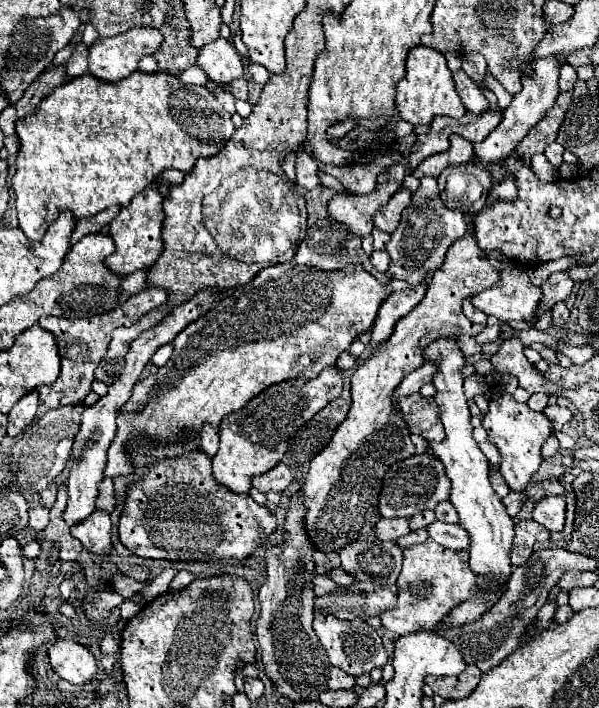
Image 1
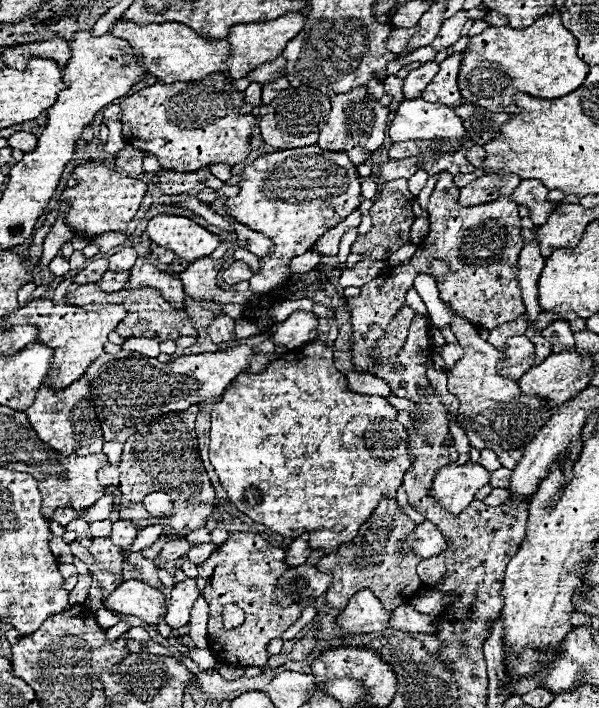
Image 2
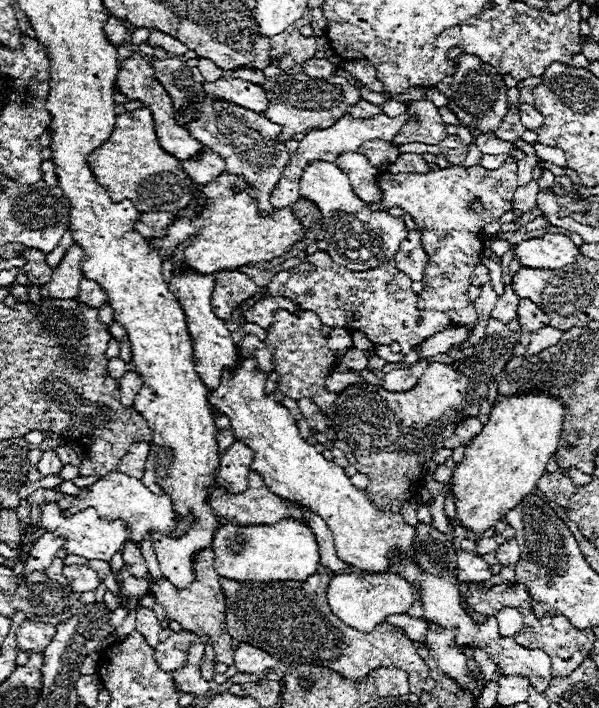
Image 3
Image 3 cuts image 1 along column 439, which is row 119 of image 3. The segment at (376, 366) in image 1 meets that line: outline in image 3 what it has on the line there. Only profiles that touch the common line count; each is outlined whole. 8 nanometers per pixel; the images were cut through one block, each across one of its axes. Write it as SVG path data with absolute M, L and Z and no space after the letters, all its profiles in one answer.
M306 74L272 76L266 78L262 88L270 98L270 108L264 112L264 116L276 124L282 124L282 142L302 140L310 130L324 130L334 126L334 122L348 114L348 108L362 98L356 86L352 86L344 76L336 74L330 78L310 78Z

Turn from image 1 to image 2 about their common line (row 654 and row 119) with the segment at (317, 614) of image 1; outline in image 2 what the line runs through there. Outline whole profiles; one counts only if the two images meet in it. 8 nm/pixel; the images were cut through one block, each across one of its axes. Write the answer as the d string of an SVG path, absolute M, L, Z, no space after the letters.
M358 86L348 94L332 98L332 110L320 132L318 146L328 152L346 152L350 162L354 166L360 166L372 156L372 152L376 152L384 144L386 120L388 120L388 108L380 106L380 102L368 94L368 88Z

